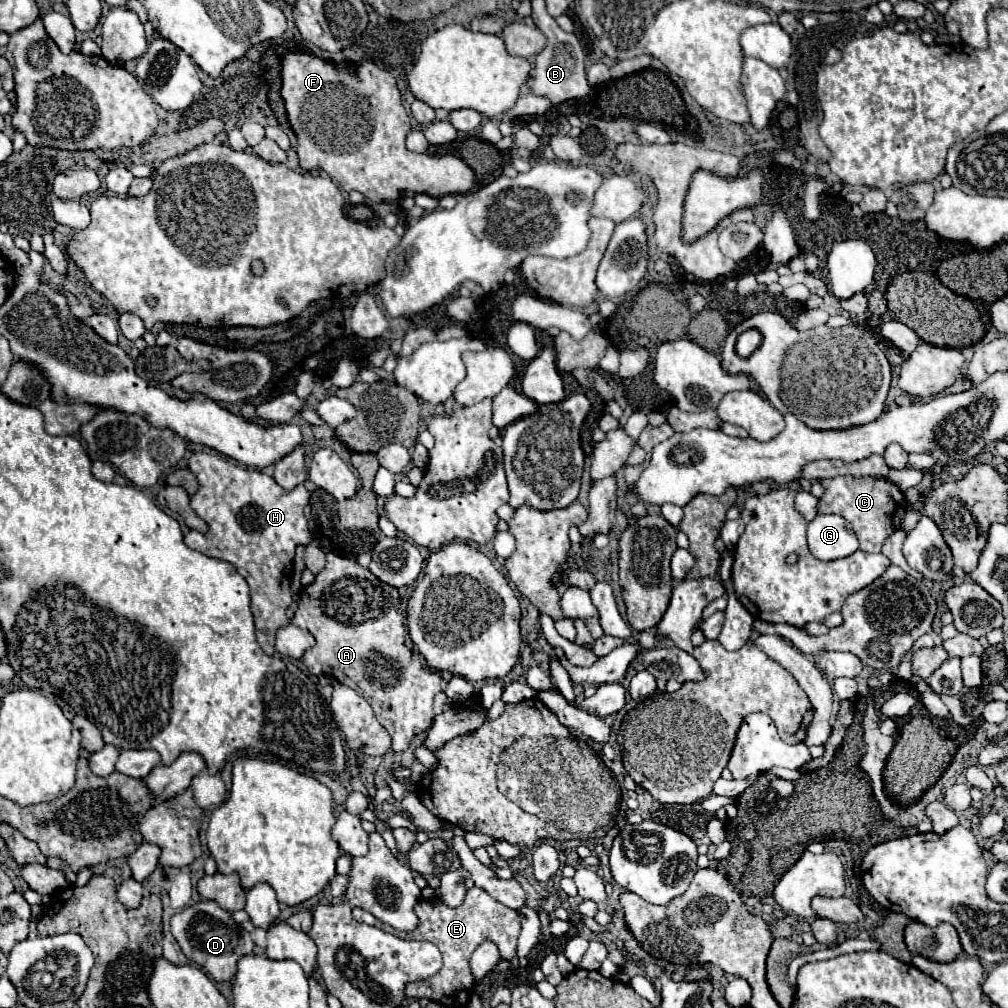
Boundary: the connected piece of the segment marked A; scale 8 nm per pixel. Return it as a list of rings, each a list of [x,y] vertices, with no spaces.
[[[327,553],[325,569],[307,585],[301,593],[299,606],[291,623],[307,629],[315,637],[315,647],[311,647],[303,661],[313,675],[329,675],[339,683],[349,683],[367,703],[373,707],[379,723],[389,731],[393,739],[393,751],[407,751],[419,735],[423,735],[435,719],[433,699],[437,693],[447,689],[447,681],[433,669],[429,669],[423,659],[405,645],[405,611],[401,609],[399,591],[383,581],[379,581],[369,569],[357,565],[353,559]]]

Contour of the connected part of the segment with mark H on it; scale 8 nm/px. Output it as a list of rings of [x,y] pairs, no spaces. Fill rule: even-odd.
[[[205,451],[189,457],[189,469],[199,481],[199,491],[191,497],[191,507],[209,525],[209,533],[189,531],[185,535],[187,547],[209,557],[229,561],[245,577],[251,589],[251,611],[255,617],[255,635],[267,655],[275,653],[275,631],[287,625],[287,607],[291,605],[291,575],[297,545],[309,545],[311,533],[305,519],[305,505],[309,491],[297,485],[285,491],[273,477],[227,461],[223,455]]]

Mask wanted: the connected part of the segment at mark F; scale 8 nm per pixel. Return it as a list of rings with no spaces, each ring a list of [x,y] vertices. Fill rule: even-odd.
[[[289,51],[281,57],[281,99],[285,103],[285,109],[287,109],[287,117],[289,117],[289,123],[291,123],[291,129],[295,131],[295,137],[297,137],[297,155],[299,155],[299,163],[305,171],[311,171],[311,169],[323,169],[325,173],[331,175],[331,179],[343,189],[343,191],[359,191],[365,199],[371,199],[371,201],[377,201],[381,203],[383,199],[397,199],[399,193],[405,193],[405,191],[411,191],[411,193],[427,193],[431,197],[443,197],[443,195],[457,195],[457,193],[467,193],[473,183],[475,183],[475,173],[471,171],[471,167],[467,163],[463,163],[459,157],[453,157],[453,155],[435,155],[430,156],[426,153],[413,153],[405,147],[405,137],[409,133],[409,115],[403,107],[403,101],[401,101],[401,93],[399,93],[399,87],[397,87],[397,79],[377,67],[375,63],[335,63],[335,61],[325,61],[325,59],[319,59],[313,54],[309,54],[303,51]]]

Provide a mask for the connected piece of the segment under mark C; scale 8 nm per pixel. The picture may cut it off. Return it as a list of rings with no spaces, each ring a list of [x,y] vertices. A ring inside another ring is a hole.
[[[853,475],[819,479],[819,483],[825,487],[825,493],[817,503],[817,513],[837,513],[845,517],[859,539],[859,549],[867,553],[881,553],[883,543],[901,527],[901,519],[907,509],[907,501],[899,487],[895,487],[889,479]]]

